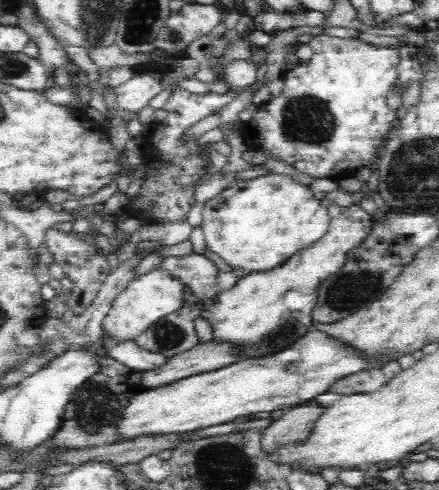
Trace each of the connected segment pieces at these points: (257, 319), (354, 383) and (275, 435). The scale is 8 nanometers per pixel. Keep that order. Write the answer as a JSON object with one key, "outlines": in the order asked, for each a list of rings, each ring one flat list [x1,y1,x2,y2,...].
{"outlines":[[[345,199,326,211,330,224,320,240,297,250,281,266,241,278,232,288,220,292,218,302,206,308,208,312,201,312,214,327,214,340,234,342,243,348,240,359,282,350,309,332,320,284,339,273,347,264,348,253,362,247,371,236,374,220,358,203]],[[382,369,364,370,364,372,342,378,328,392,341,395,370,394,382,388,388,381,389,379,382,373]],[[307,400,285,410,285,414,274,420,261,434,263,452,270,454,278,445,303,439,309,435,313,424,326,410,316,400]]]}

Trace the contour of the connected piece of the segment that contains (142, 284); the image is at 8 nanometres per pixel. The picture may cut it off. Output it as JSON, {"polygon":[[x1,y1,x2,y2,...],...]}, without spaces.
{"polygon":[[154,268,128,283,128,286,113,300,110,312,102,324,104,334,115,340,136,340,154,322,176,312,184,306,186,285,163,268]]}

